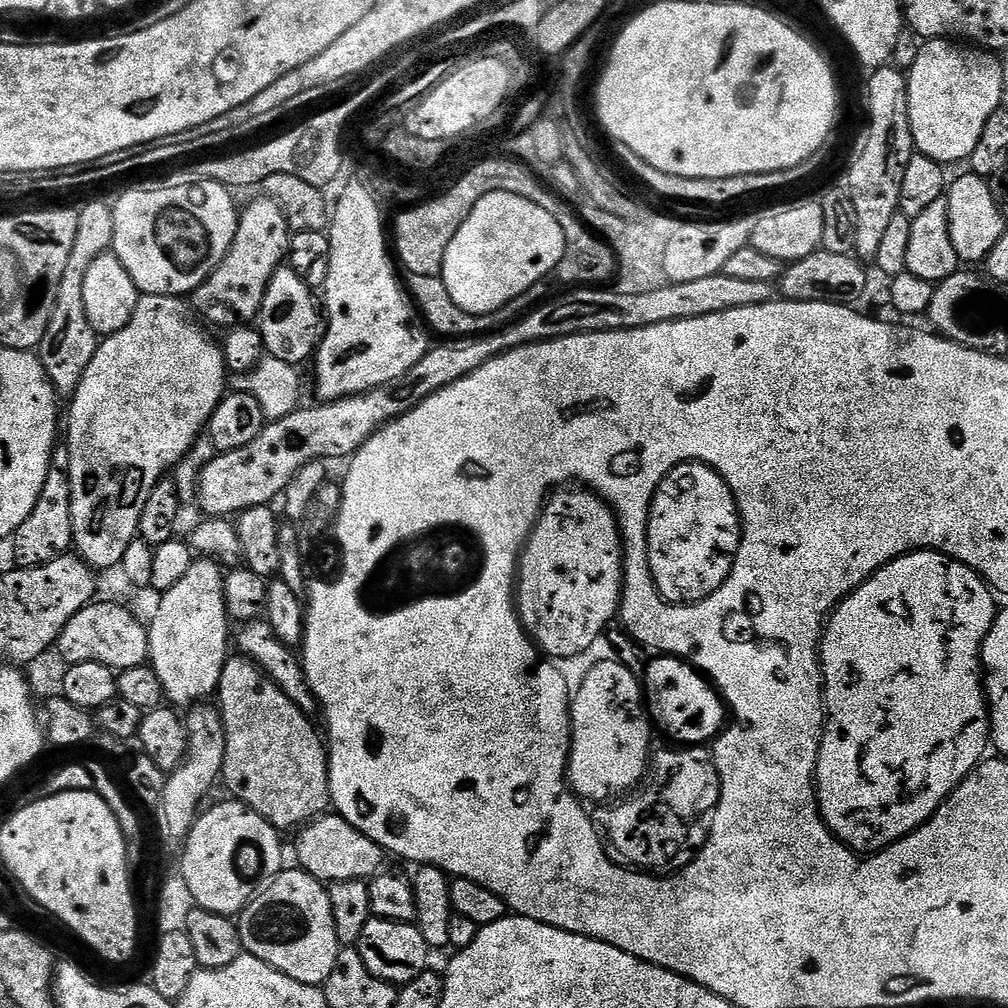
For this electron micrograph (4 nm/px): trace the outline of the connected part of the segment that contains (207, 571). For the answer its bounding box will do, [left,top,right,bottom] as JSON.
[147,559,230,710]

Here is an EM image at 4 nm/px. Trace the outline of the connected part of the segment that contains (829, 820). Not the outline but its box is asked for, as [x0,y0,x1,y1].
[816,550,998,854]

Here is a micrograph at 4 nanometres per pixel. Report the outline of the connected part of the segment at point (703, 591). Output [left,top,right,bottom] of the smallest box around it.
[648,462,741,606]

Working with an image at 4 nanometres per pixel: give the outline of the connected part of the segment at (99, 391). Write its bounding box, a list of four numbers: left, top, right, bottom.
[66,295,226,569]

